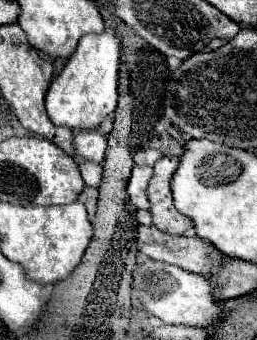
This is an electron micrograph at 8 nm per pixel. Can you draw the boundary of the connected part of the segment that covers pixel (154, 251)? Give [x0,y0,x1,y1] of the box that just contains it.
[137,226,221,274]

